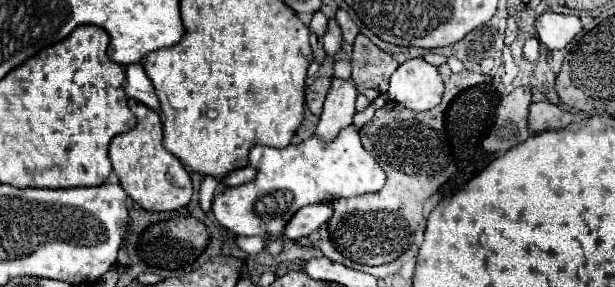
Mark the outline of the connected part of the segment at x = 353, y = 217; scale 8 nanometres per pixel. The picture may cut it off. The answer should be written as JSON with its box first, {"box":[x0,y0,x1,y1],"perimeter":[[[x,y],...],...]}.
{"box":[327,63,491,265],"perimeter":[[[447,63],[439,65],[439,75],[445,83],[445,93],[443,101],[435,109],[417,113],[389,103],[377,109],[373,119],[361,127],[361,143],[367,153],[375,155],[375,161],[383,165],[387,183],[377,193],[359,195],[353,199],[337,199],[333,203],[333,215],[327,223],[335,249],[355,263],[385,265],[407,251],[413,245],[417,223],[423,217],[425,195],[433,195],[457,171],[443,127],[445,107],[459,91],[479,83],[489,83],[491,77],[471,71],[453,73]]]}

